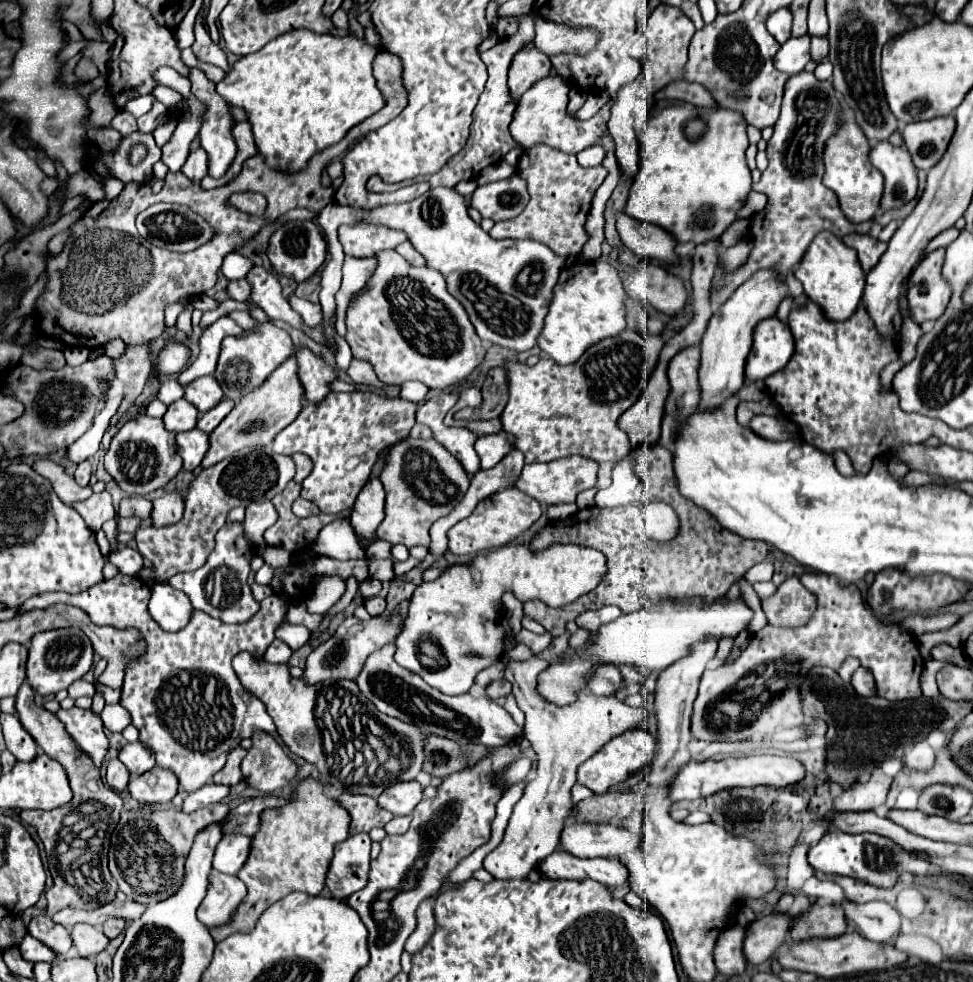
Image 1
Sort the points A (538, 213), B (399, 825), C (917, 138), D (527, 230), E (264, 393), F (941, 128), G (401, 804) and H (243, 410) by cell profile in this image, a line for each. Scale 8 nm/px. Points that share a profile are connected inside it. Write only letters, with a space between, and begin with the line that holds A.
A D
B
C F
E H
G

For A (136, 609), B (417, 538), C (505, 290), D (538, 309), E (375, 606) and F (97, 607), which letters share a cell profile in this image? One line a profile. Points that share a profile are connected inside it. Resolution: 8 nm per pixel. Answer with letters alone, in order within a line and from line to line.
A F
B
C D
E

